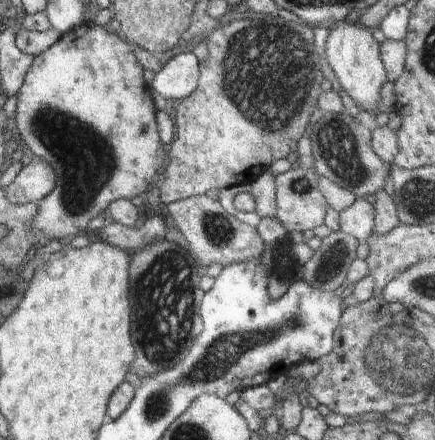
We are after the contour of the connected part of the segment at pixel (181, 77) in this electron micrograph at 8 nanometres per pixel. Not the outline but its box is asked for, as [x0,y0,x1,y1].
[148,53,199,102]

